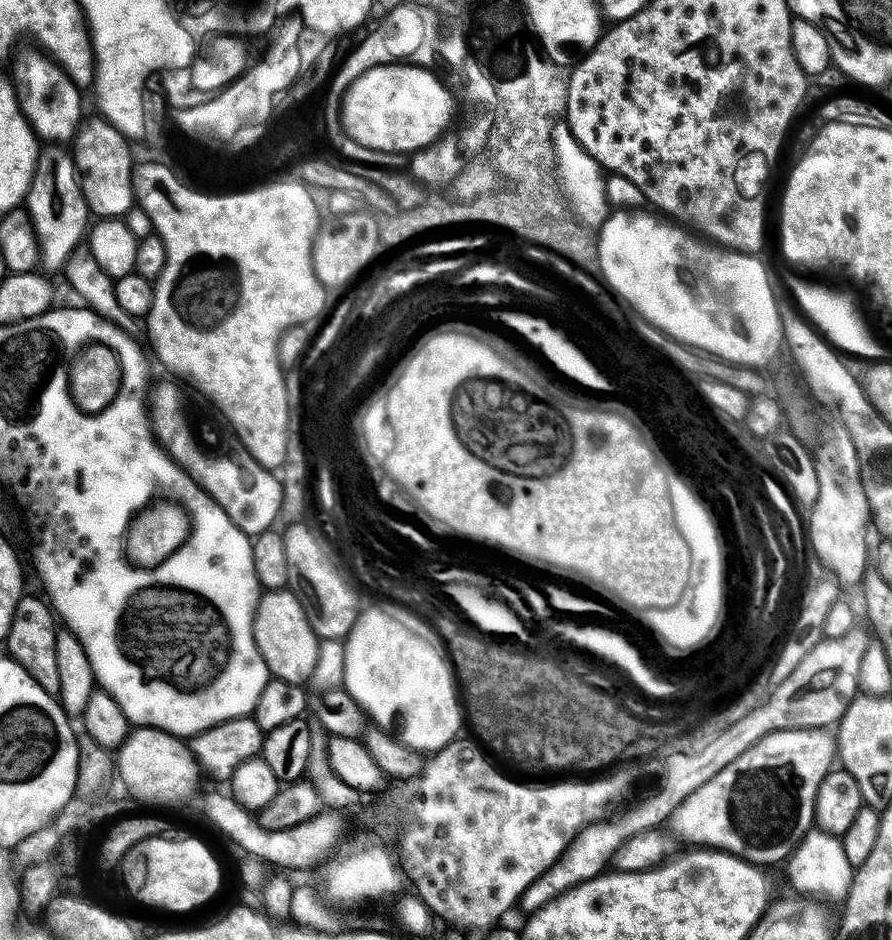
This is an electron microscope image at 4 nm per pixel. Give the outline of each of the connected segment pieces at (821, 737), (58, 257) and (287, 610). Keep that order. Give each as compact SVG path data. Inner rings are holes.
M799 728L796 732L771 732L755 747L746 750L746 754L742 754L734 763L726 766L722 774L708 779L676 809L674 813L676 828L684 834L686 839L696 843L693 845L719 850L724 844L724 836L733 836L733 832L730 832L730 822L728 822L728 810L732 804L728 790L734 784L732 780L738 770L744 772L744 768L750 768L750 766L792 766L800 774L800 786L804 788L804 796L808 799L808 804L816 804L816 792L829 772L833 771L837 760L838 740L831 731Z
M49 143L40 152L39 162L36 165L35 178L32 180L31 190L28 193L26 208L32 219L33 228L40 242L41 261L43 267L50 270L61 271L74 251L81 245L80 239L85 239L86 231L90 226L92 211L88 207L88 202L82 193L81 182L77 172L75 157L65 145L59 143Z
M292 590L283 592L270 592L261 595L260 604L256 607L256 621L254 622L254 638L262 658L266 662L269 673L275 679L291 684L307 685L311 681L318 666L319 654L322 640L317 636L314 629L311 628L311 622L307 618L307 608L303 601L299 599Z

